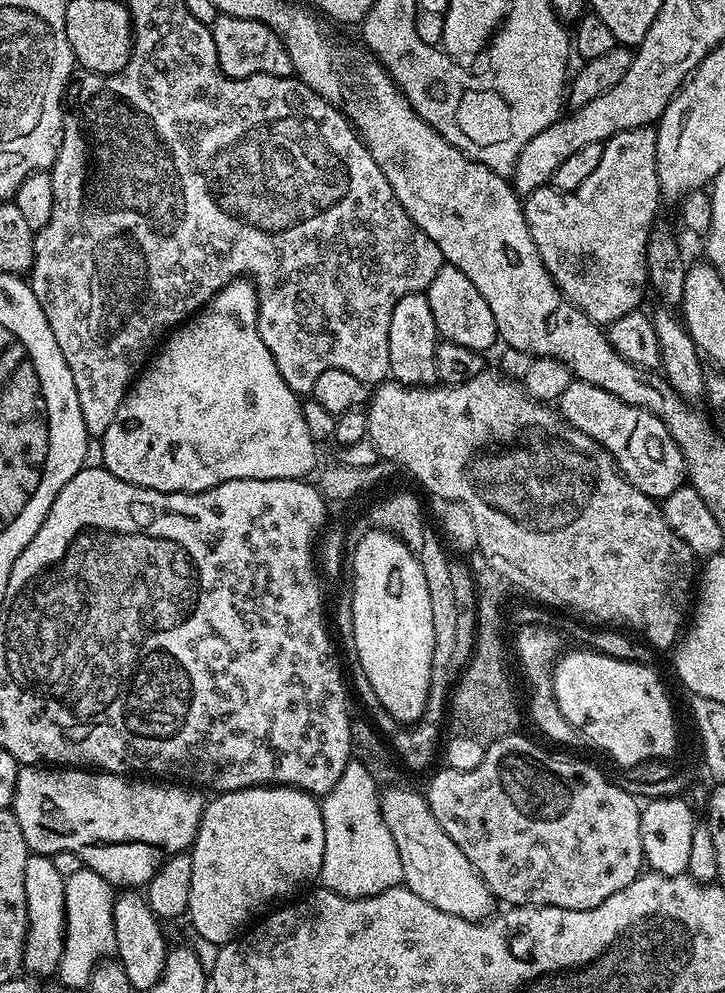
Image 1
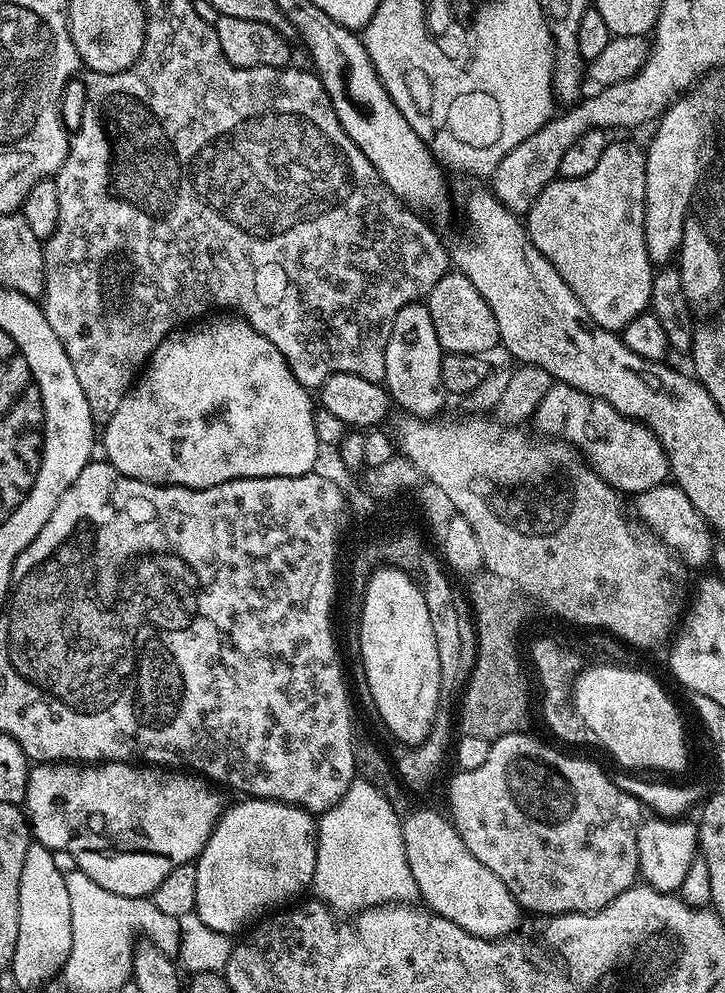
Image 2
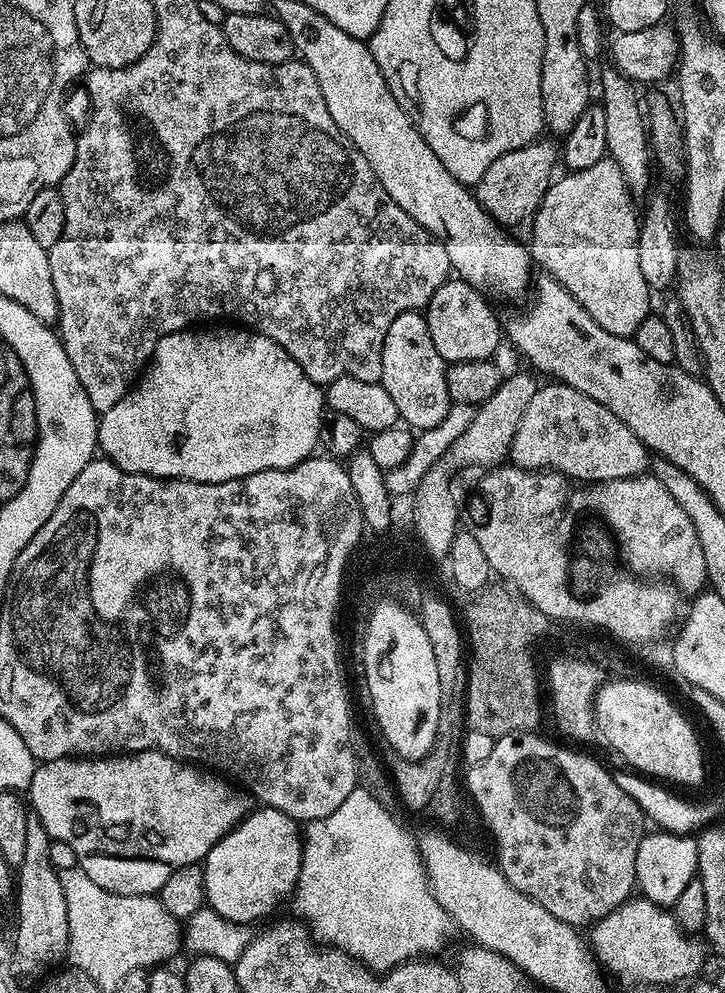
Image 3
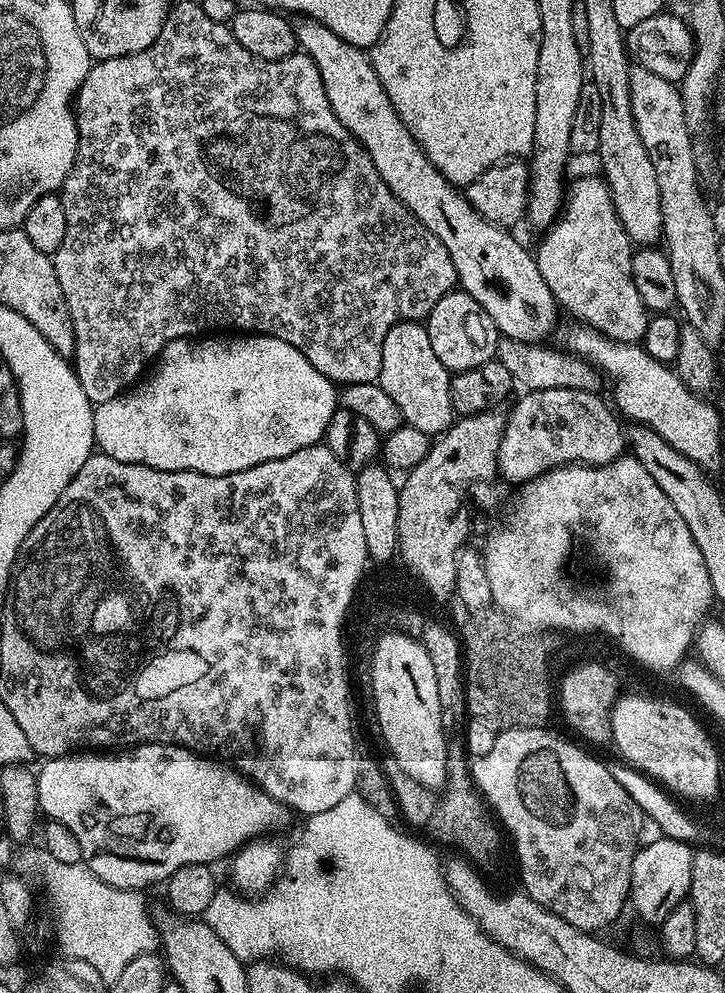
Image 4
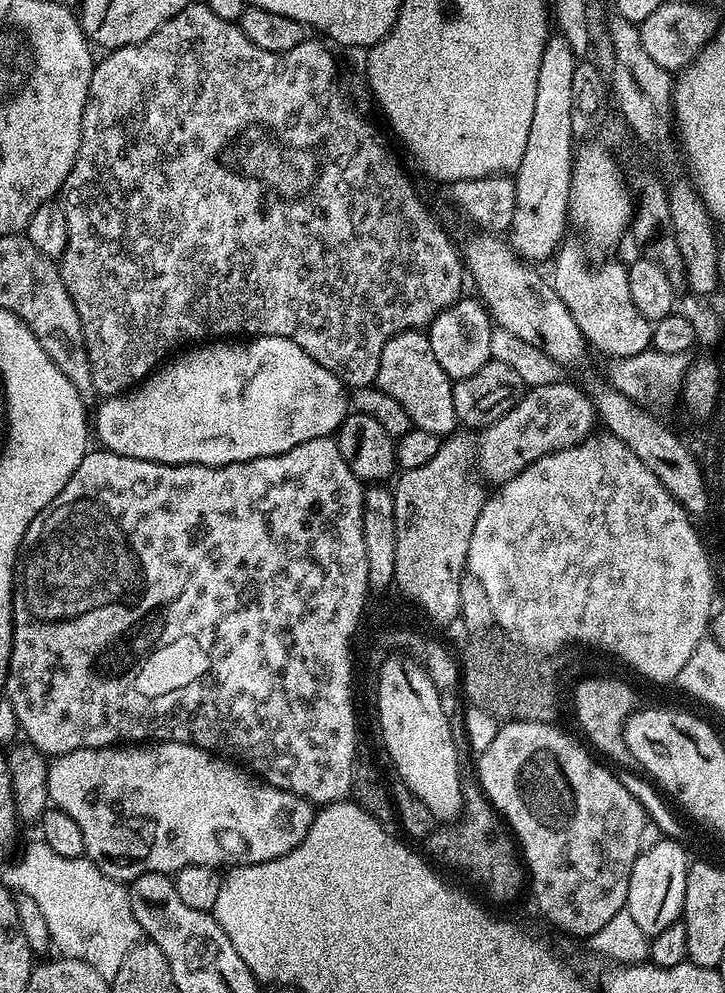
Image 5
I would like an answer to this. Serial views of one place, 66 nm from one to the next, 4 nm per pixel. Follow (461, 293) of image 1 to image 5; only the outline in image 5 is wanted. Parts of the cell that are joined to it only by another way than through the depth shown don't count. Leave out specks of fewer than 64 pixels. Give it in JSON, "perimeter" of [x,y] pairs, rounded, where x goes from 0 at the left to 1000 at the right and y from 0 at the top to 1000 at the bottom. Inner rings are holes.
{"perimeter":[[[650,301],[628,302],[615,312],[610,312],[610,316],[604,316],[604,320],[599,320],[599,324],[588,331],[593,352],[599,352],[599,362],[625,385],[648,381],[648,377],[659,377],[659,373],[665,373],[665,369],[670,369],[679,362],[677,334],[681,323],[661,301]]]}

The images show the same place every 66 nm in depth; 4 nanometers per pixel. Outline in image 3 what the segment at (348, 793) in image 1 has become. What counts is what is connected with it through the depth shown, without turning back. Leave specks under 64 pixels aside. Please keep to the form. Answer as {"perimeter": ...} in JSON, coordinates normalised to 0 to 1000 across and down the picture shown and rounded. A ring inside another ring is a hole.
{"perimeter":[[[491,793],[450,824],[429,827],[418,835],[419,859],[408,896],[400,911],[443,952],[469,956],[520,981],[575,965],[596,965],[626,940],[626,932],[596,898],[575,847],[505,795]]]}

